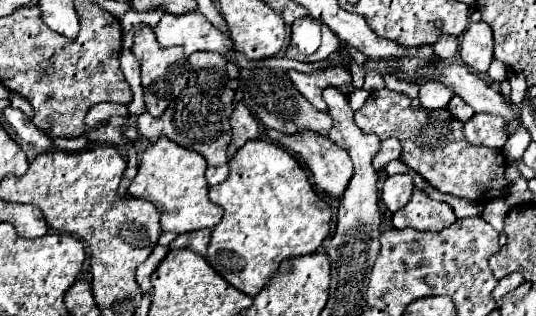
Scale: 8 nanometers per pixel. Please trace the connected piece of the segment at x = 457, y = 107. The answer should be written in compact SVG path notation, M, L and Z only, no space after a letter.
M457 95L449 101L447 109L449 109L449 113L451 113L457 121L463 121L463 123L469 121L469 119L473 117L473 113L475 113L475 111L473 111L461 97L457 97Z

